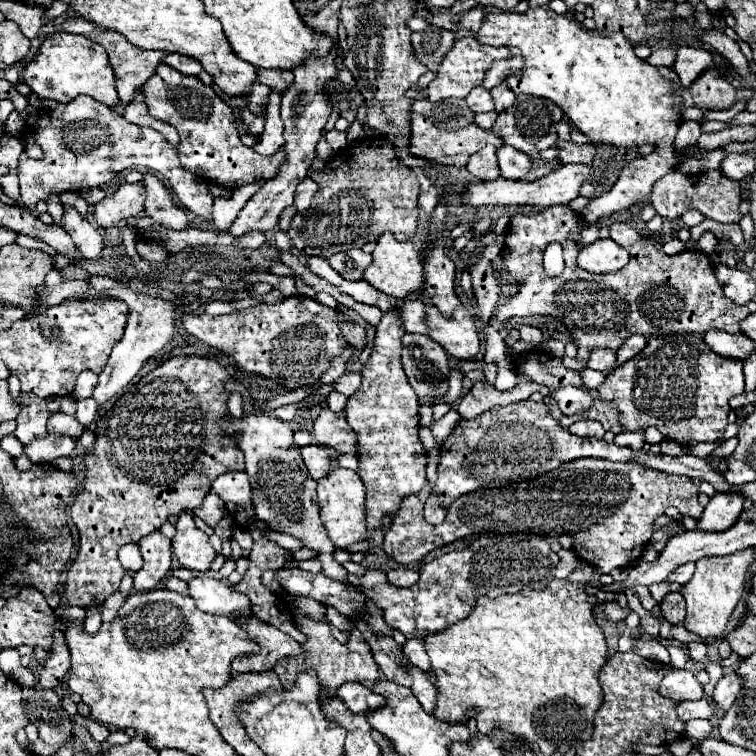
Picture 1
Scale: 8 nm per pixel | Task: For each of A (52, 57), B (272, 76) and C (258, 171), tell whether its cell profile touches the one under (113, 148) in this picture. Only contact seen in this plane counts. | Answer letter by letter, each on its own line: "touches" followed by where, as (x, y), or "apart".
A: touches (90, 97)
B: apart
C: touches (188, 170)

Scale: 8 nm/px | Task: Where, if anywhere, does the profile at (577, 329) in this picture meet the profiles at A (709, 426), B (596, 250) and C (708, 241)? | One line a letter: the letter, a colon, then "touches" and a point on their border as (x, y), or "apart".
A: touches (676, 332)
B: touches (597, 273)
C: touches (702, 252)

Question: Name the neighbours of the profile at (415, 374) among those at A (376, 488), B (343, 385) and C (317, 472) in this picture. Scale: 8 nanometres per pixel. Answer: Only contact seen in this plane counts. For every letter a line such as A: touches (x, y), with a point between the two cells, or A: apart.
A: touches (405, 373)
B: apart
C: apart

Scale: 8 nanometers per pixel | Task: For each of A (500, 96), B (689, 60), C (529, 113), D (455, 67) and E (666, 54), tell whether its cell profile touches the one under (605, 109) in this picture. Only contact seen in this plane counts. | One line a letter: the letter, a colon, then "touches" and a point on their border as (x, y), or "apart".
A: touches (509, 88)
B: touches (680, 80)
C: touches (544, 97)
D: touches (488, 44)
E: touches (655, 65)

